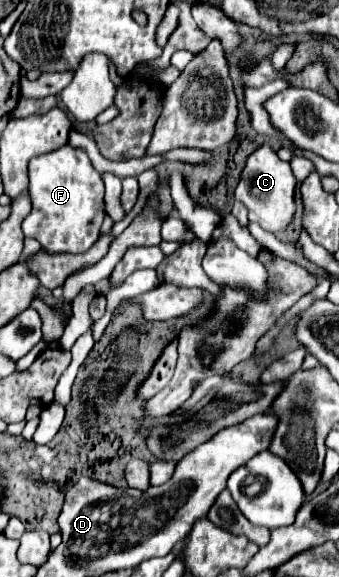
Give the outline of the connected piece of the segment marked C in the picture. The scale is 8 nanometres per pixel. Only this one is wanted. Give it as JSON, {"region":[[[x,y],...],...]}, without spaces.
{"region":[[[264,142],[248,156],[240,182],[236,186],[234,198],[248,206],[248,210],[250,210],[248,218],[252,222],[258,222],[268,232],[280,232],[280,230],[286,230],[286,226],[290,224],[290,220],[296,212],[294,188],[296,188],[296,178],[290,170],[290,164],[280,160],[276,150],[268,142]]]}

